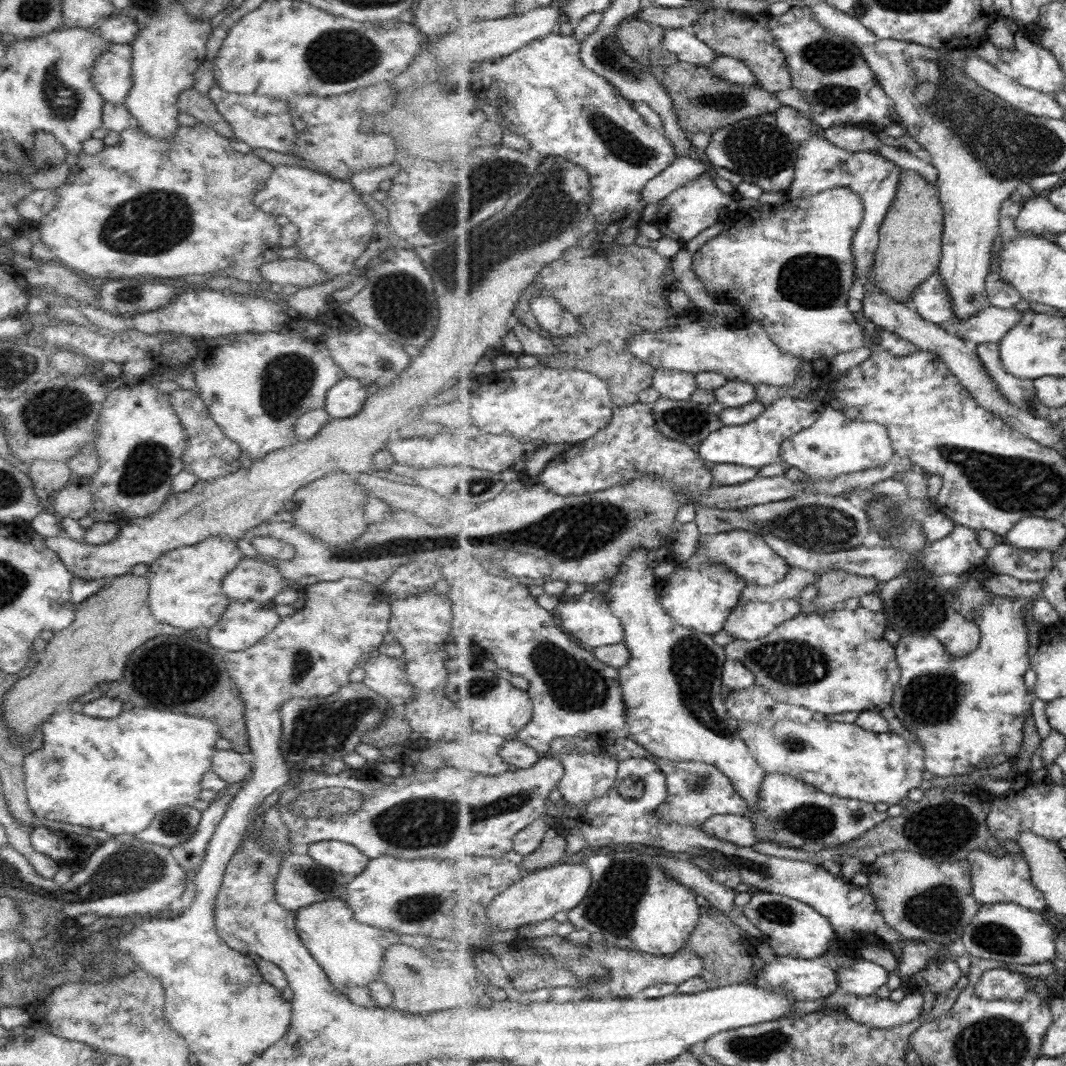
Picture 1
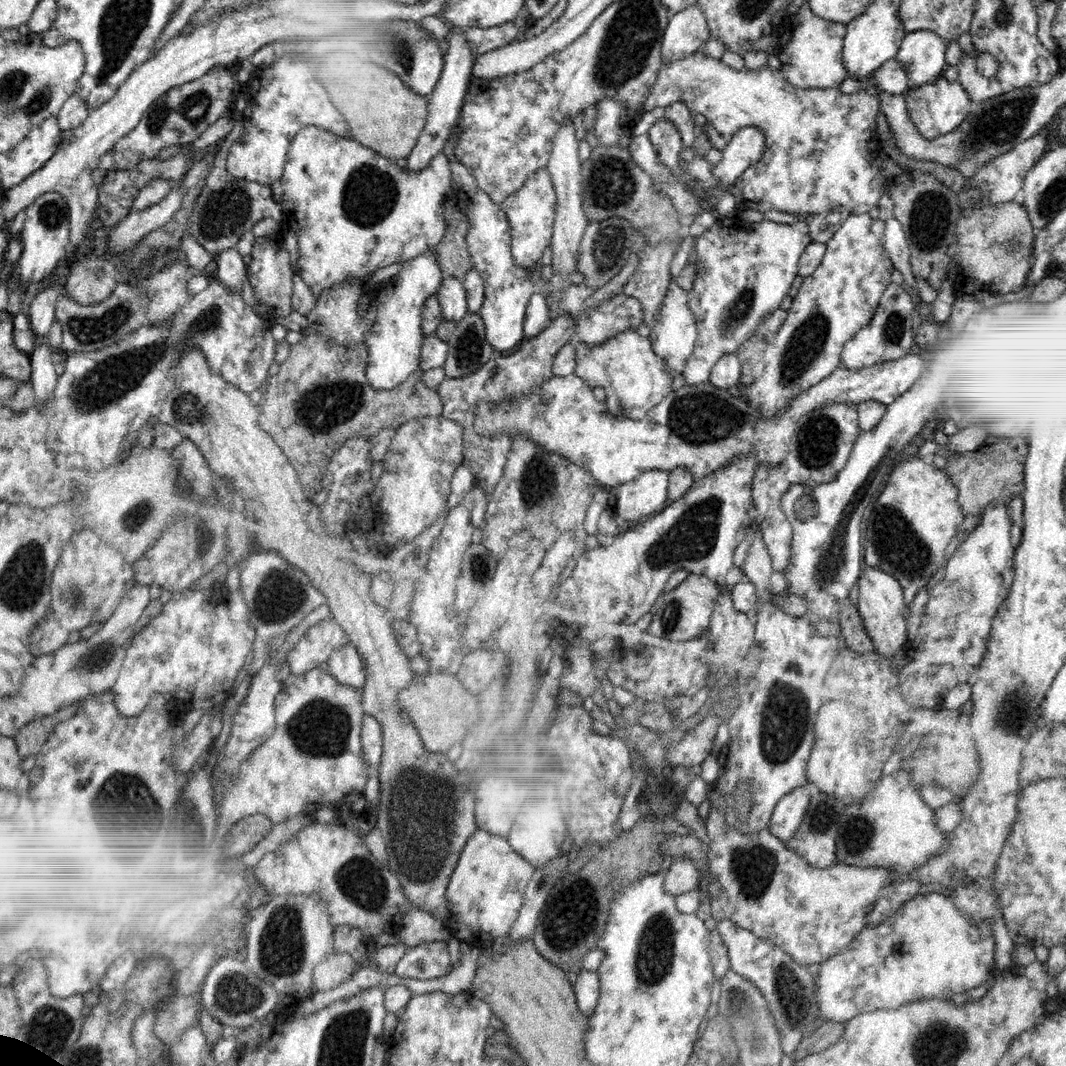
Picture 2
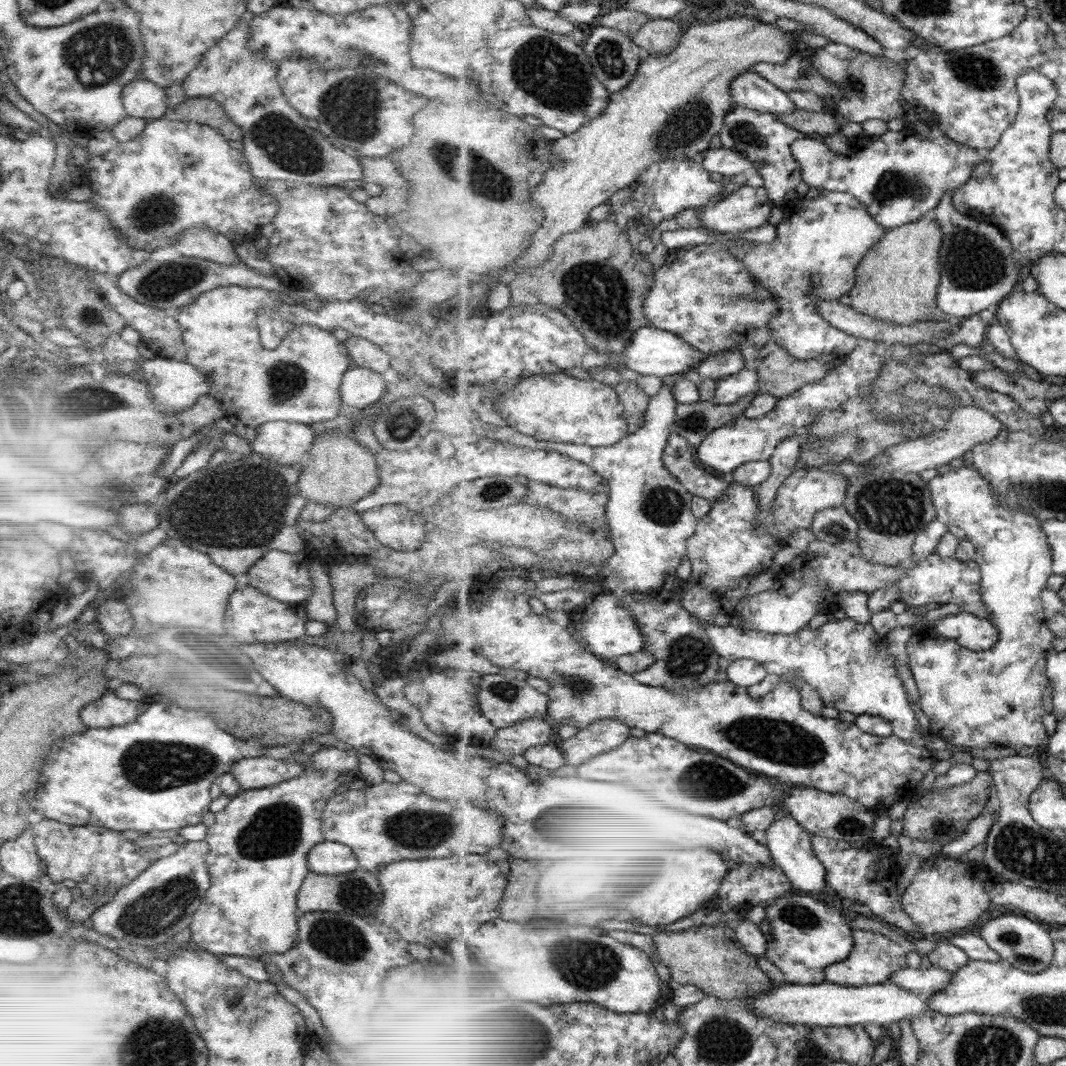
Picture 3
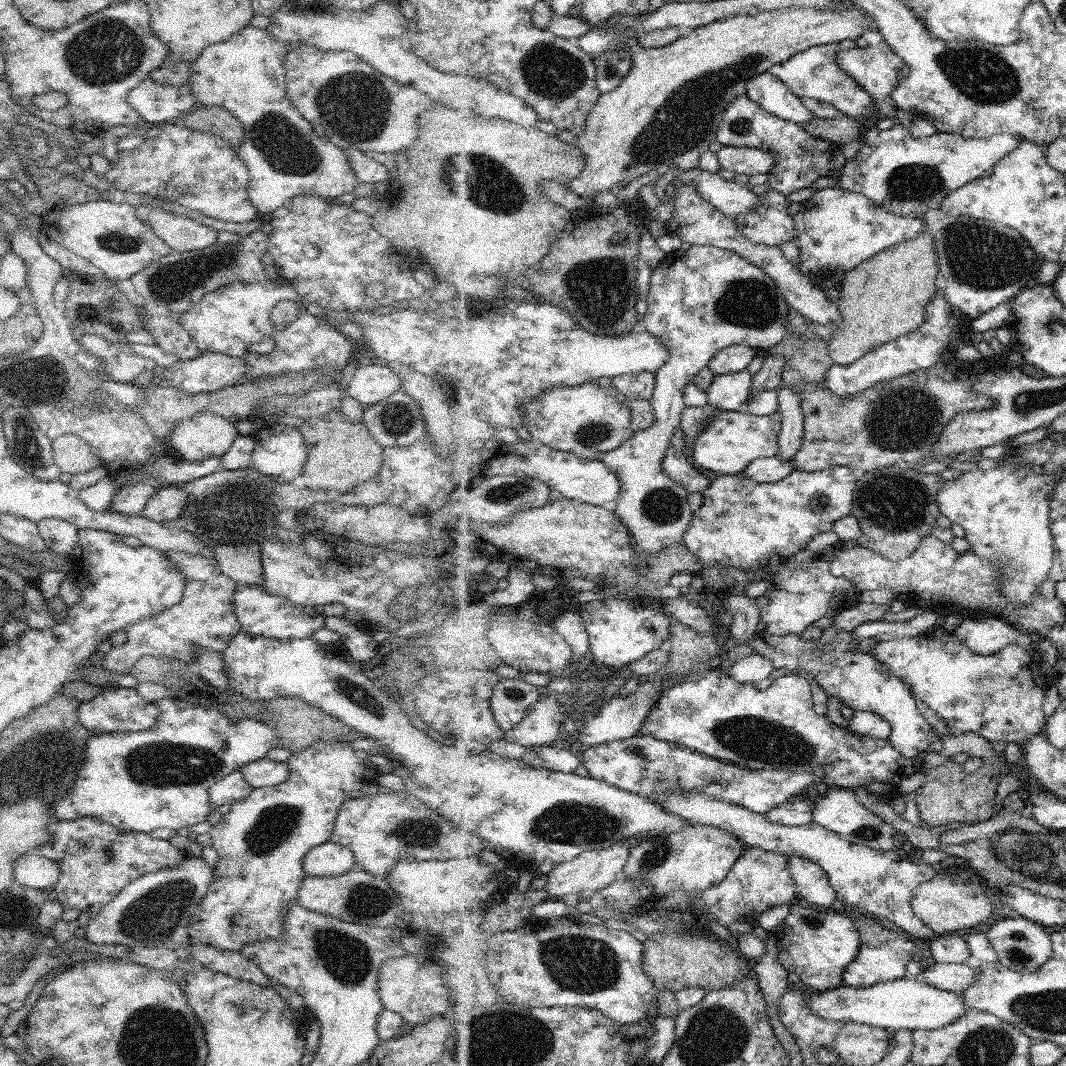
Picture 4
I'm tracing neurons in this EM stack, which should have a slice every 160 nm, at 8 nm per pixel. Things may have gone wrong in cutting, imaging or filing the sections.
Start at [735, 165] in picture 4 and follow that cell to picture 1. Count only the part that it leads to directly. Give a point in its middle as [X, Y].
[686, 170]

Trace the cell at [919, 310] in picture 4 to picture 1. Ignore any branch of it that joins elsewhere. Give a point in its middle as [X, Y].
[911, 251]

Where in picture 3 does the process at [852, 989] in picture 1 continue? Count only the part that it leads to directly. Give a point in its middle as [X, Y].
[926, 982]

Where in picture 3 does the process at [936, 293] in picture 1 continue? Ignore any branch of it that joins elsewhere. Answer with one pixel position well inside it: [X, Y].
[979, 269]

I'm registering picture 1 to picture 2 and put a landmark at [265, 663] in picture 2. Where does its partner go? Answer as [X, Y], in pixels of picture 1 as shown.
[334, 311]

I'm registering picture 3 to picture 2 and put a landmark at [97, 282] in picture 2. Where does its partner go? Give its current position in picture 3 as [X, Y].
[654, 45]

